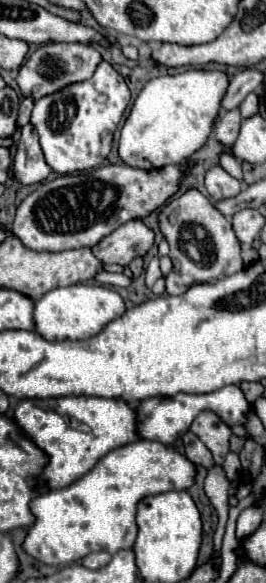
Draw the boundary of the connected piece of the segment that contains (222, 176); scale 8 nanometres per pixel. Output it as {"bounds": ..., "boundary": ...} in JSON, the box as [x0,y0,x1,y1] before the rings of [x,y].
{"bounds":[205,167,241,201],"boundary":[[[213,167],[205,175],[205,187],[213,201],[235,197],[241,191],[241,183],[231,177],[223,167]]]}

